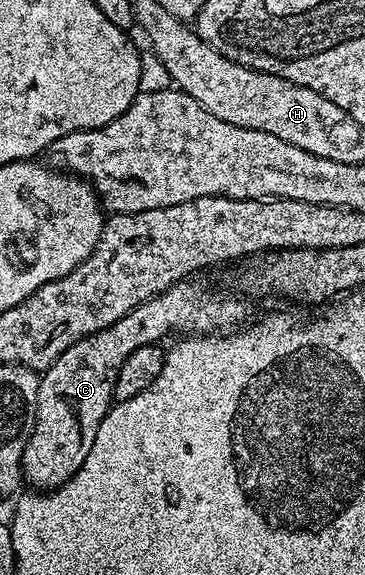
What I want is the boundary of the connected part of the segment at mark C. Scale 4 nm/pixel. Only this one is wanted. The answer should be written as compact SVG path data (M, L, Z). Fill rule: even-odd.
M185 279L130 310L126 316L118 319L118 323L99 329L96 333L78 339L78 343L66 347L66 351L58 355L55 363L39 374L36 421L27 434L28 442L20 460L23 480L27 484L29 481L36 489L44 489L43 491L51 491L67 483L79 471L82 463L86 463L86 455L90 455L90 447L94 447L94 435L98 435L100 421L114 404L112 385L116 381L116 371L122 367L125 359L134 351L138 351L138 347L163 342L162 339L167 333L212 335L217 331L235 330L244 317L244 305L239 301L241 298L236 297L227 297L224 293L203 289L196 279Z

